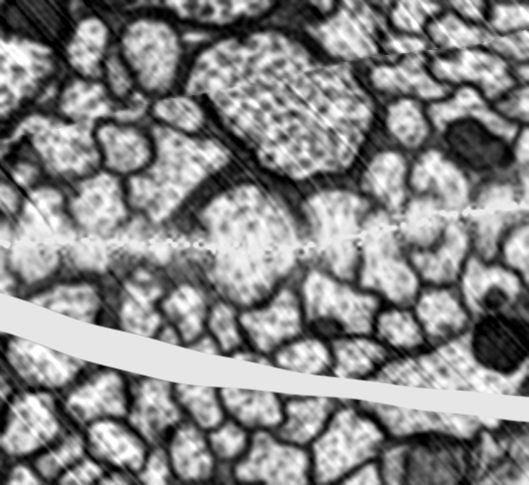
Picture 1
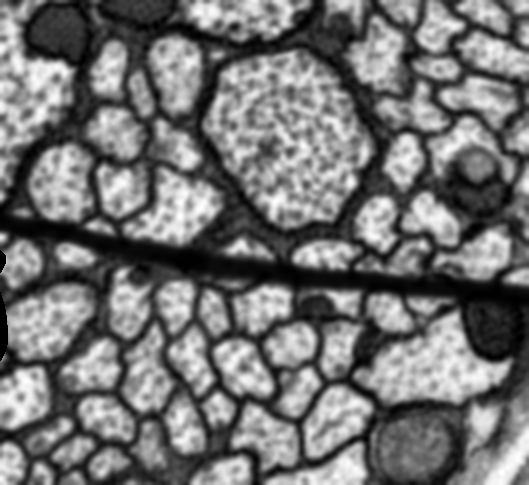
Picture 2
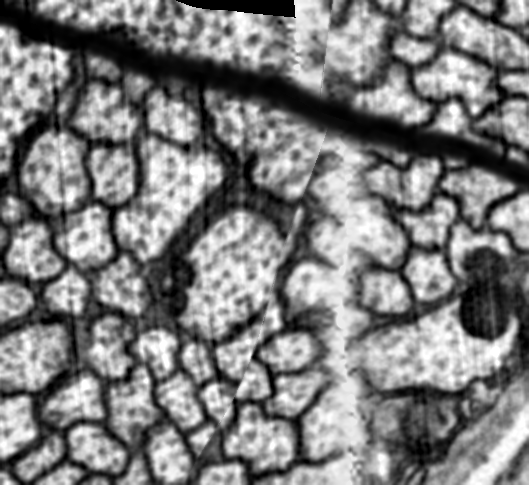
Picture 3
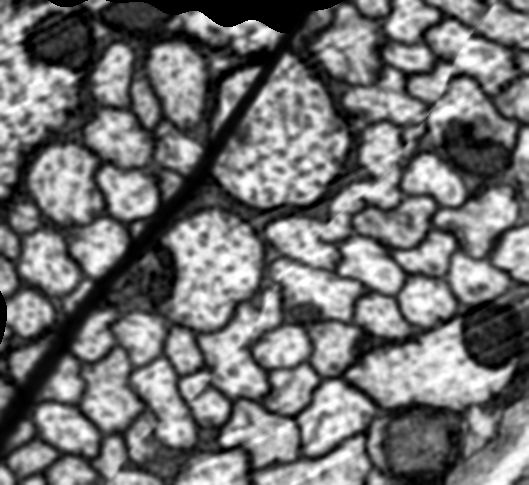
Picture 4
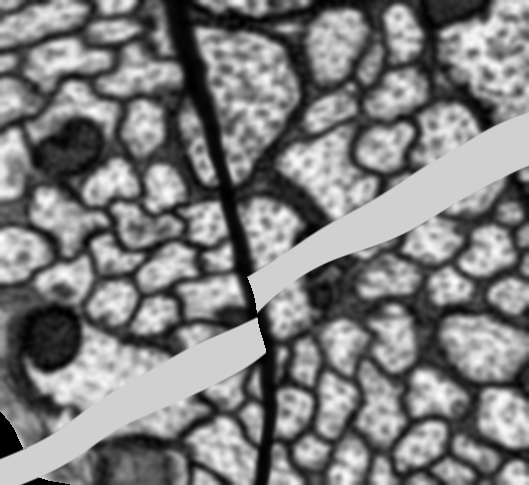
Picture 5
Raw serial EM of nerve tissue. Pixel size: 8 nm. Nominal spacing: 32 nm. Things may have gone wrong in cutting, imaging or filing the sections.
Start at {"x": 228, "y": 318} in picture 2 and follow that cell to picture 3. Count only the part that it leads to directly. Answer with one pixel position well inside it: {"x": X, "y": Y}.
{"x": 194, "y": 357}

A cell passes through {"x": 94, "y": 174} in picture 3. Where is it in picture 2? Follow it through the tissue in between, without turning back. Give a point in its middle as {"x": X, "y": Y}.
{"x": 122, "y": 191}

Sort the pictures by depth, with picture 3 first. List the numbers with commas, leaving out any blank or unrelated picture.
3, 1, 5, 4, 2

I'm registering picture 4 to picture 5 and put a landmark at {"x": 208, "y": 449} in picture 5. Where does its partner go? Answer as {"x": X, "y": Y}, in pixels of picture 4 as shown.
{"x": 347, "y": 416}

